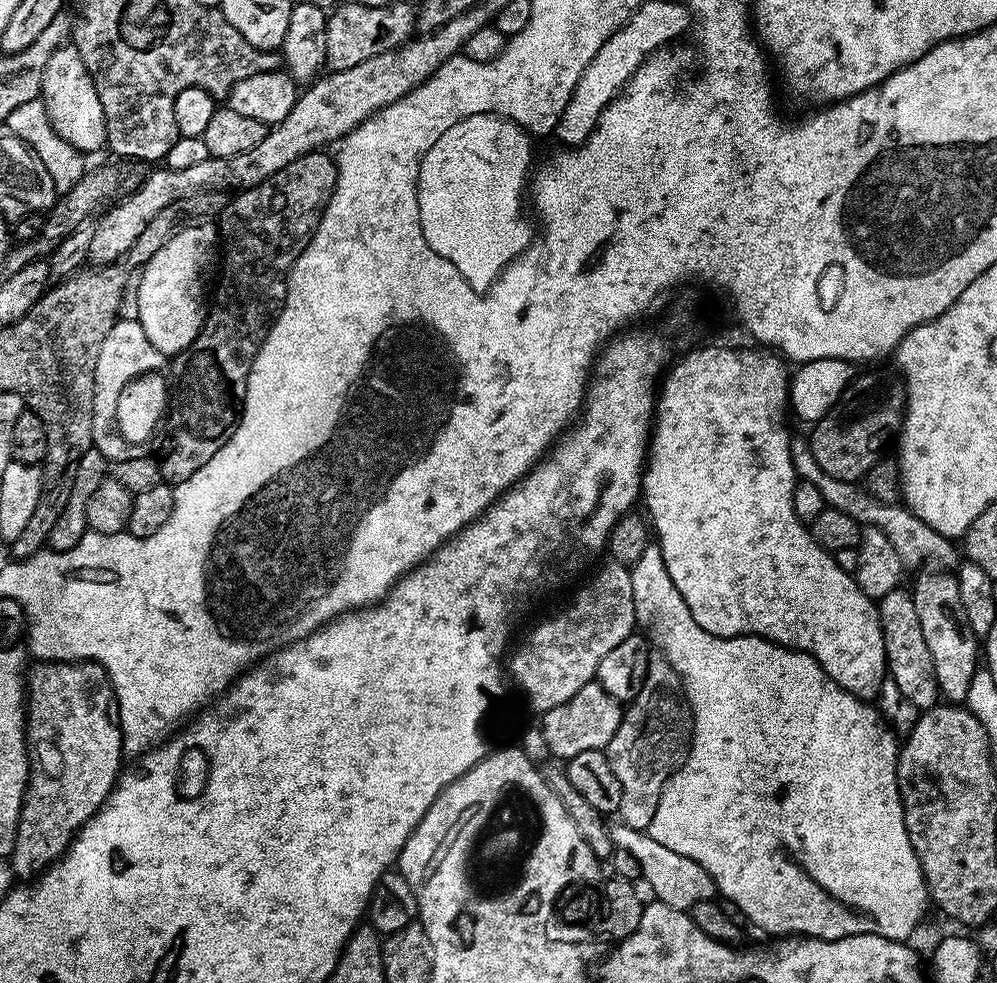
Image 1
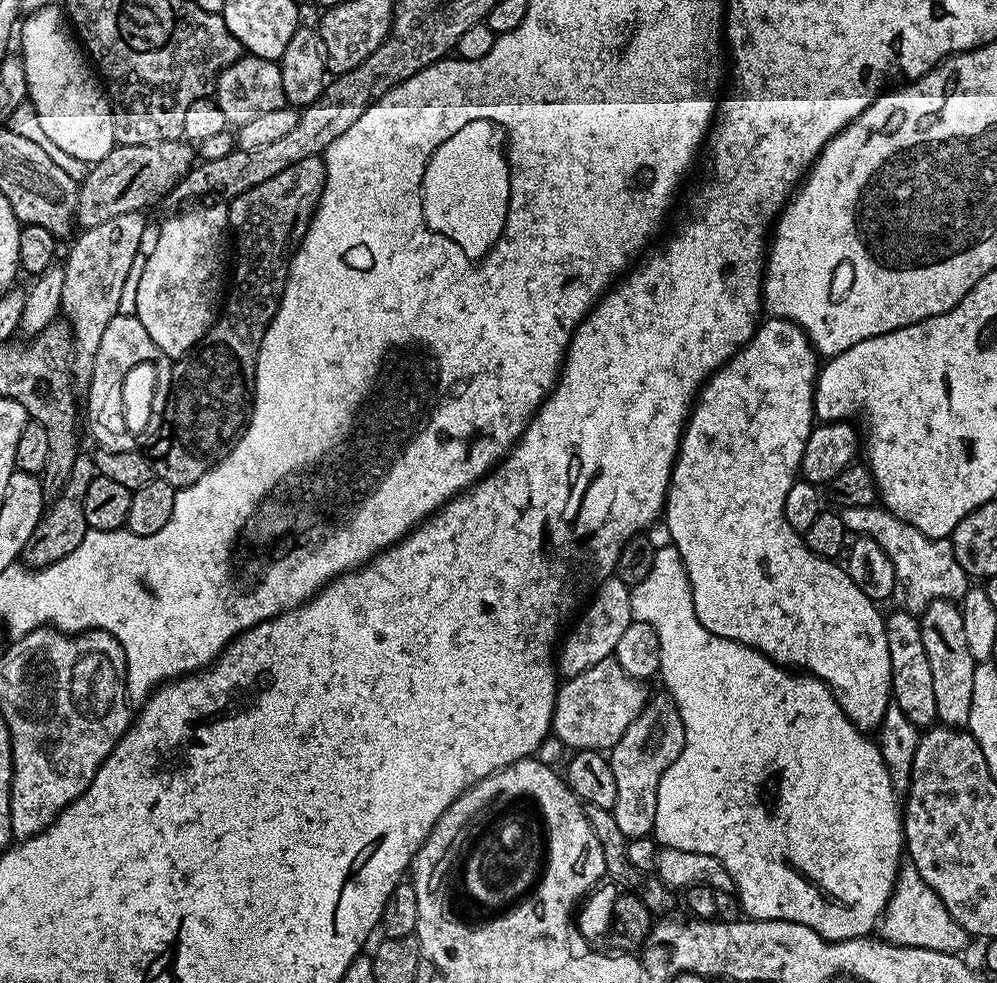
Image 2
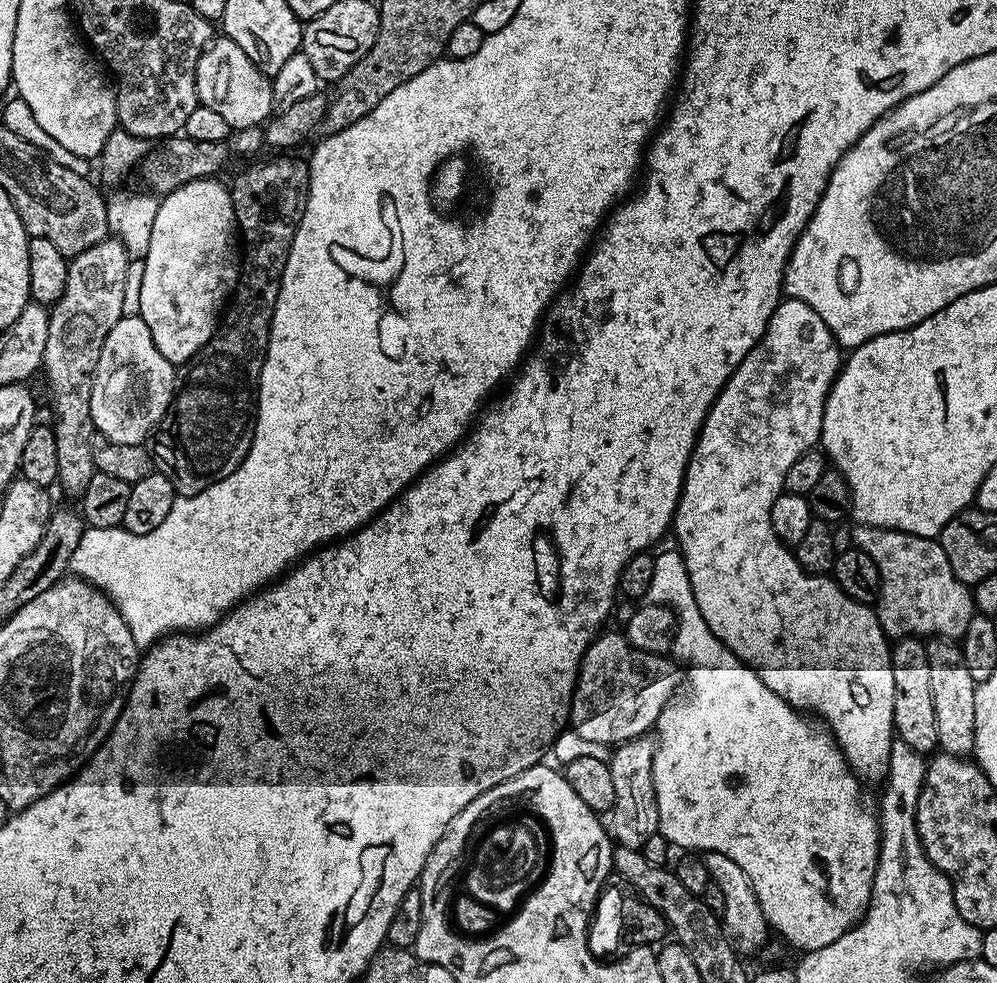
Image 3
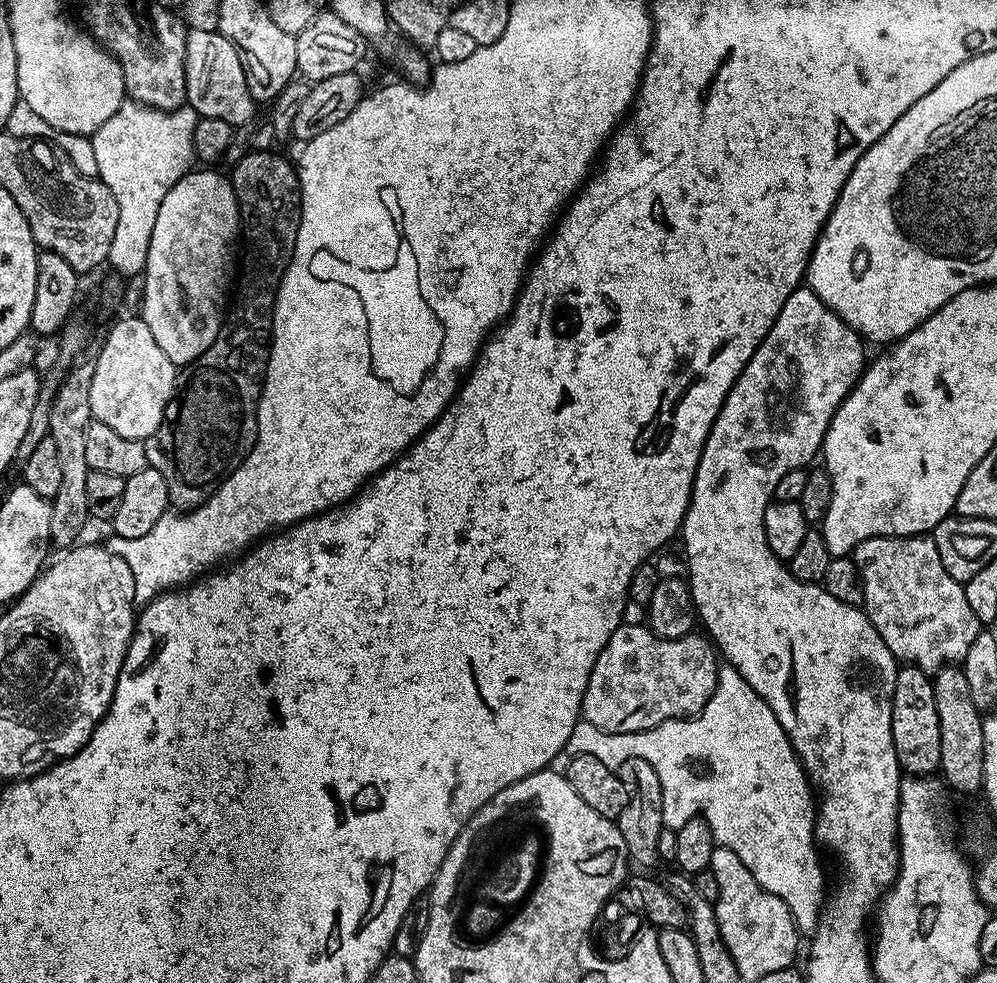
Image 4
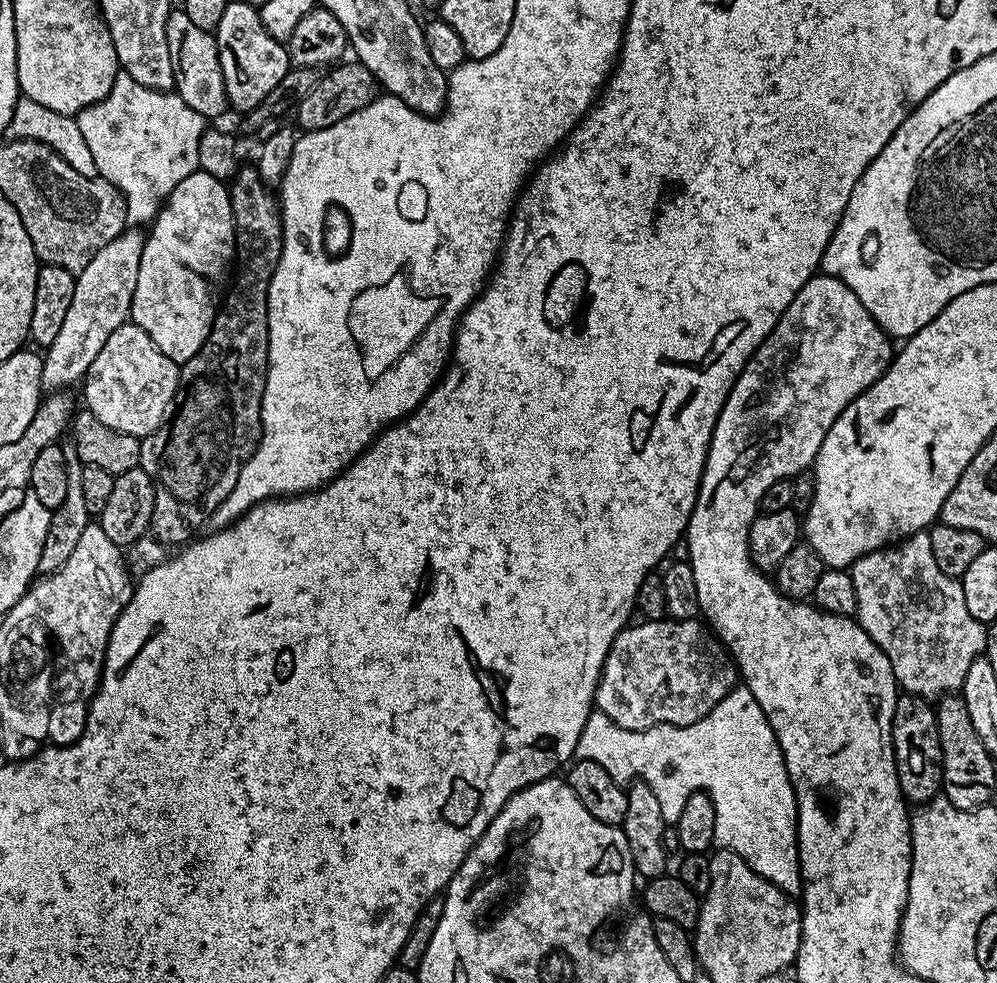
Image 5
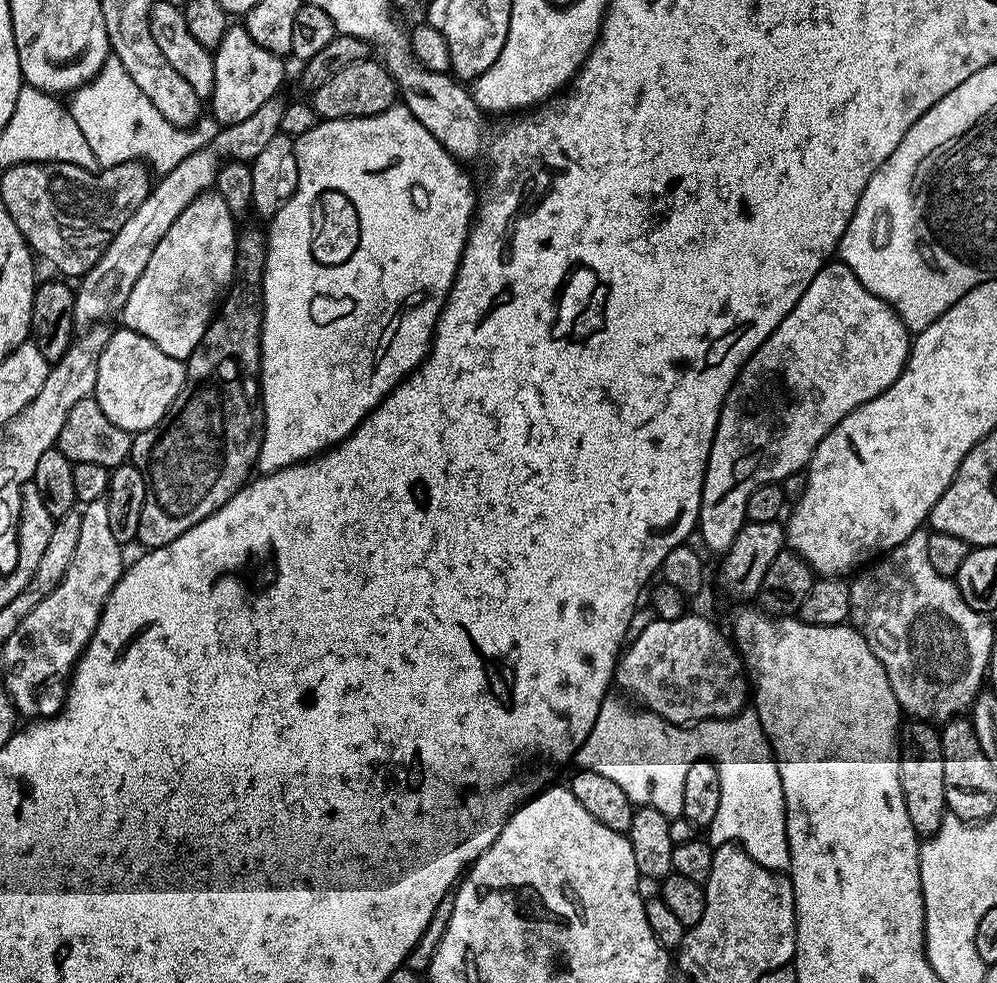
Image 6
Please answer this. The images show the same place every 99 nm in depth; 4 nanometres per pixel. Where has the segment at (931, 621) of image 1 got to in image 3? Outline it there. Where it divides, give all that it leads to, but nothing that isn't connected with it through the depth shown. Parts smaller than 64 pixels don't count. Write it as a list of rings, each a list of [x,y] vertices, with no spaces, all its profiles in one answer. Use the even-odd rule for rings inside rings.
[[[948,638],[927,641],[930,662],[930,695],[934,697],[934,719],[938,722],[938,748],[951,756],[968,758],[974,746],[974,694],[977,683],[963,661],[959,643]]]

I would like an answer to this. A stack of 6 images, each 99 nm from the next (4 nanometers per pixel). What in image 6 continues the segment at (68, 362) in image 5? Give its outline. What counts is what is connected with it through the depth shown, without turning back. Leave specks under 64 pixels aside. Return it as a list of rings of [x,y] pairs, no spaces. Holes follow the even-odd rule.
[[[273,98],[262,102],[250,118],[243,122],[234,122],[219,129],[213,135],[212,142],[204,148],[199,148],[174,166],[174,170],[163,173],[160,180],[151,185],[146,199],[130,218],[118,230],[118,234],[105,246],[100,253],[98,262],[90,271],[84,273],[75,289],[76,301],[74,302],[75,327],[83,330],[91,328],[94,324],[111,321],[111,316],[123,313],[124,304],[130,298],[130,290],[134,290],[134,282],[142,278],[142,270],[146,270],[146,262],[150,262],[150,254],[158,242],[174,226],[178,214],[190,206],[194,198],[209,191],[215,185],[216,175],[220,169],[222,158],[229,160],[242,160],[251,162],[258,158],[259,152],[270,142],[270,138],[281,135],[280,123],[284,120],[284,104],[280,98]]]

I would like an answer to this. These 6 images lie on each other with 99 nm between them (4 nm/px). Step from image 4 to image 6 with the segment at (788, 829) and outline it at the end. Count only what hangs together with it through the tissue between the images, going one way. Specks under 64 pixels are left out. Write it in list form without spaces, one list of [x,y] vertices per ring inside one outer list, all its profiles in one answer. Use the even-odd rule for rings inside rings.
[[[605,698],[598,710],[598,718],[582,746],[576,751],[574,764],[577,769],[594,774],[602,774],[613,782],[618,782],[630,798],[633,806],[647,806],[658,810],[669,818],[679,817],[682,813],[682,790],[686,786],[686,770],[694,762],[709,759],[715,762],[720,770],[721,801],[736,804],[736,820],[740,823],[738,843],[744,851],[772,872],[783,873],[792,863],[790,846],[786,838],[786,802],[782,794],[782,778],[778,774],[776,757],[768,744],[762,730],[762,722],[755,711],[745,710],[730,720],[701,720],[691,726],[671,724],[661,716],[639,707],[627,708],[620,700]]]

